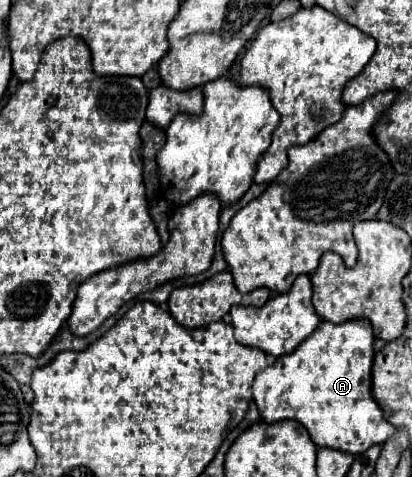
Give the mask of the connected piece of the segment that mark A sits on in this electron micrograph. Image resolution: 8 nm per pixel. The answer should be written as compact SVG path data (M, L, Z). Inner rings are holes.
M349 319L345 323L321 321L315 333L307 337L293 353L279 357L273 365L265 367L257 375L253 383L253 397L259 407L261 419L265 423L275 423L283 419L299 421L307 427L317 447L331 447L347 451L351 455L363 453L371 445L385 443L395 433L395 427L385 419L383 409L371 393L371 369L375 359L373 343L375 335L369 319Z

